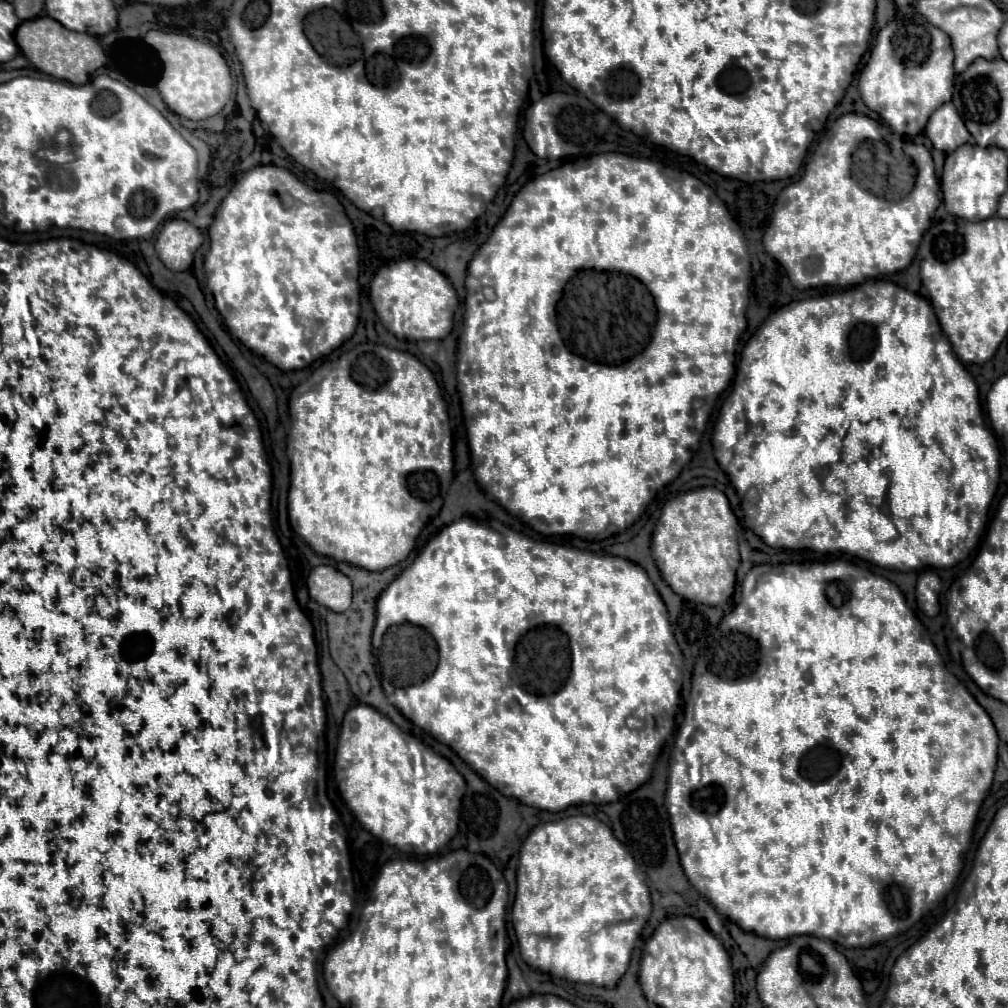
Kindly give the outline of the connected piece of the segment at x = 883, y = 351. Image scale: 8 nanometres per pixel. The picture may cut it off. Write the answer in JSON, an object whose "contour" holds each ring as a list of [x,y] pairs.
{"contour":[[[866,281],[834,295],[792,301],[772,313],[748,339],[740,353],[732,391],[720,409],[712,435],[712,447],[714,457],[726,475],[730,469],[742,469],[742,477],[738,477],[738,483],[732,485],[740,495],[746,527],[752,529],[766,545],[778,549],[844,551],[878,567],[896,571],[952,567],[964,561],[978,545],[986,525],[990,501],[998,487],[1000,449],[996,439],[984,427],[974,379],[960,365],[950,345],[936,329],[940,329],[938,319],[934,317],[932,305],[924,297],[910,293],[892,281]]]}

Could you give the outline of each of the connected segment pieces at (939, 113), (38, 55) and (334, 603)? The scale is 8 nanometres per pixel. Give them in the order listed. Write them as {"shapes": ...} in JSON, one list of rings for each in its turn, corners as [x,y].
{"shapes":[[[[952,103],[940,105],[930,115],[924,133],[932,141],[934,149],[944,151],[944,153],[952,153],[954,149],[958,149],[964,143],[974,143],[974,139],[970,137],[968,129],[964,127],[964,121],[960,119],[960,115]]],[[[36,17],[30,21],[22,21],[16,29],[14,39],[16,39],[22,55],[26,59],[30,59],[30,63],[36,69],[40,69],[56,79],[64,79],[64,81],[70,81],[76,85],[84,85],[88,81],[90,73],[106,63],[104,49],[100,47],[96,37],[92,37],[88,33],[74,33],[74,31],[58,25],[58,21],[54,21],[50,17]]],[[[318,565],[312,569],[308,575],[308,593],[316,603],[326,605],[336,613],[346,611],[352,603],[350,579],[332,565]]]]}

